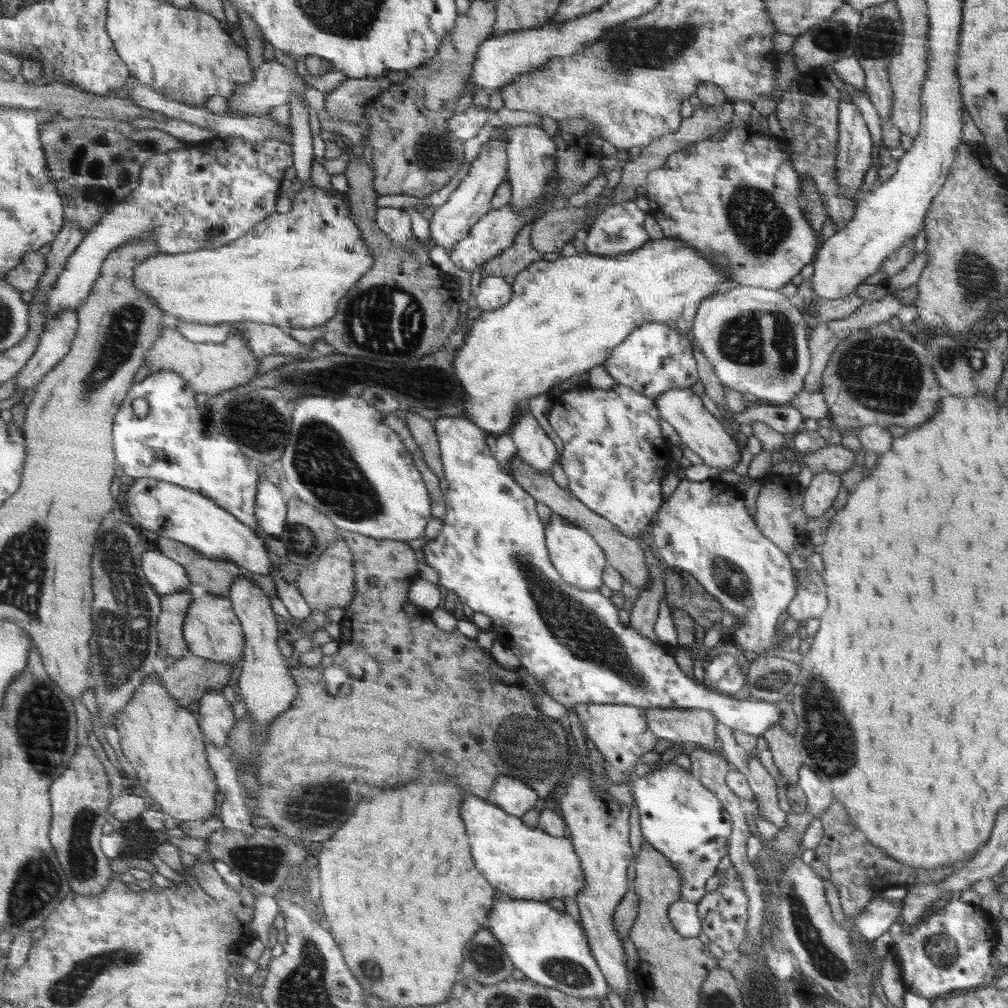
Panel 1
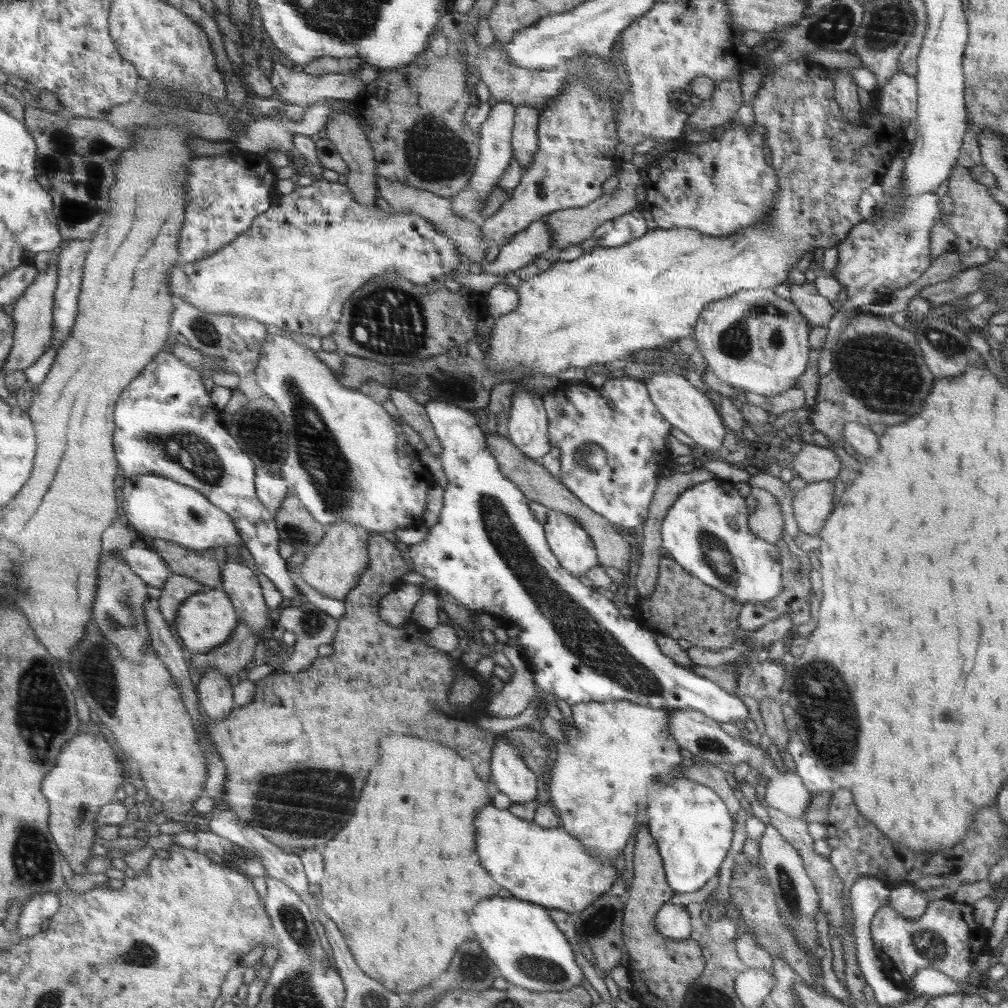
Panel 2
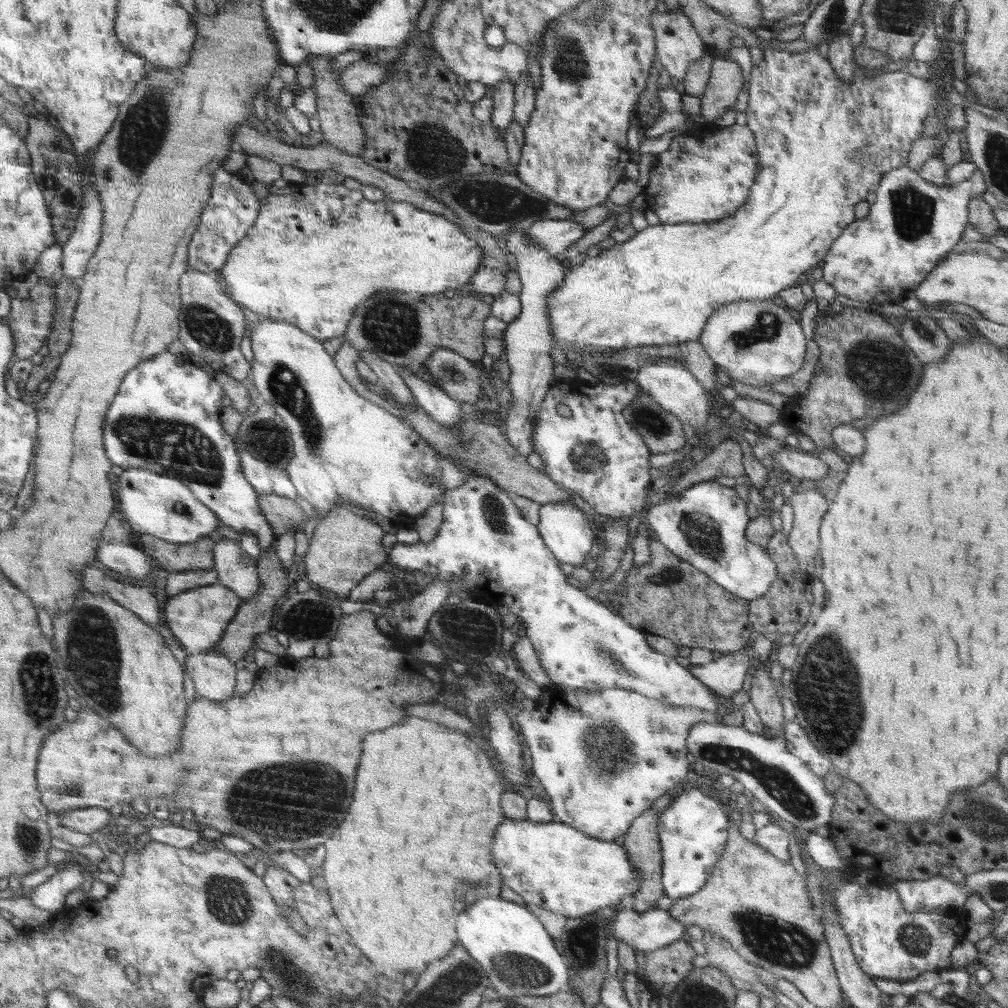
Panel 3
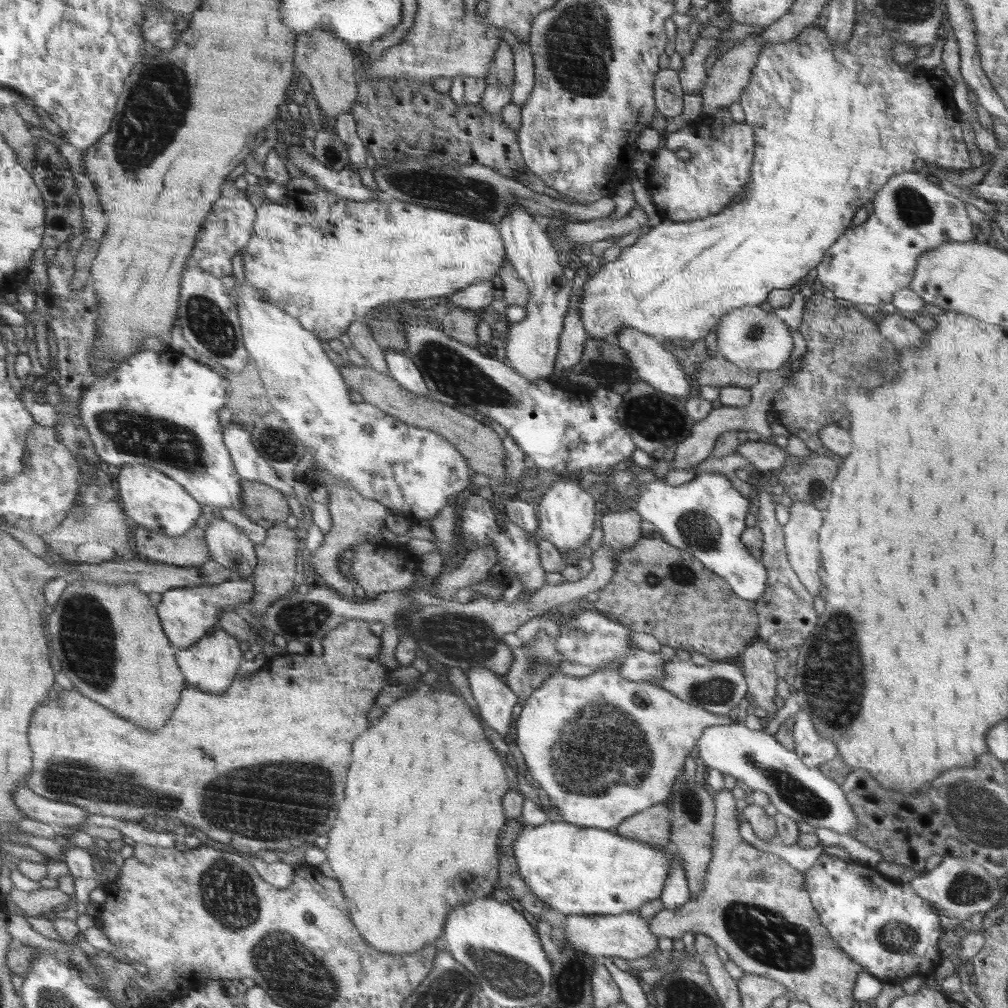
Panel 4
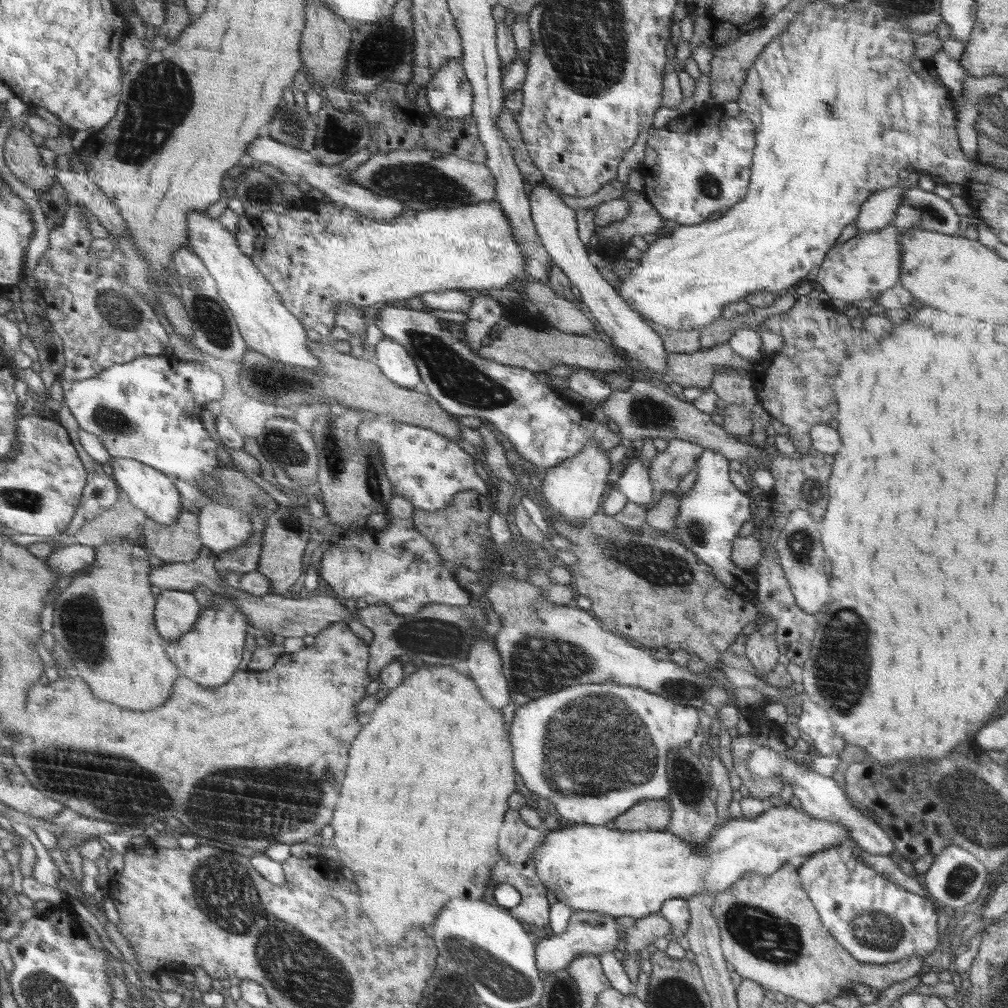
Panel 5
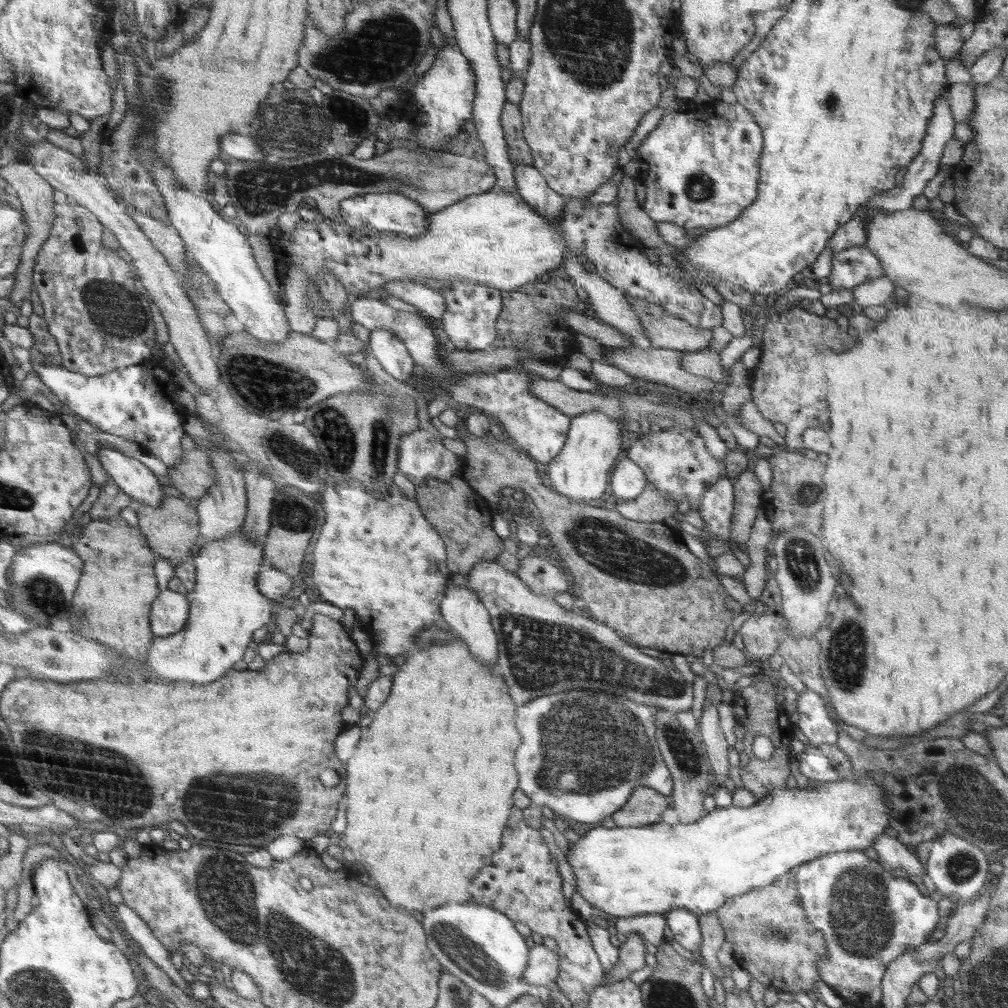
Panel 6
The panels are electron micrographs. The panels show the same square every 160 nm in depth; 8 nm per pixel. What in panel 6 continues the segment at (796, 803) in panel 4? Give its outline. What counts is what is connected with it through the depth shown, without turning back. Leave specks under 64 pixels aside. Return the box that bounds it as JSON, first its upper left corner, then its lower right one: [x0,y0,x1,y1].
[872,834,926,881]

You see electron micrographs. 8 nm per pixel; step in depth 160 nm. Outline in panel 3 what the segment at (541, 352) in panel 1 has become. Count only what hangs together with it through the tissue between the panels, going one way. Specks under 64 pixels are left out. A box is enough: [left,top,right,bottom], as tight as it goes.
[547,26,936,353]

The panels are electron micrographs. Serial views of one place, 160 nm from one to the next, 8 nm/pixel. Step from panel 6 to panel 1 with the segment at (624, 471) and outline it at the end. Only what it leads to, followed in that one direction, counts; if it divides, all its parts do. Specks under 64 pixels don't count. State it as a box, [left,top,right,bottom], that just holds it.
[653,476,797,656]

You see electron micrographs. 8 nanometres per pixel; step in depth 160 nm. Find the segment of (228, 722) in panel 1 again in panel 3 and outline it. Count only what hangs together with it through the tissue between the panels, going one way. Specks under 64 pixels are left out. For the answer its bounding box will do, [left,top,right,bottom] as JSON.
[184,647,236,701]

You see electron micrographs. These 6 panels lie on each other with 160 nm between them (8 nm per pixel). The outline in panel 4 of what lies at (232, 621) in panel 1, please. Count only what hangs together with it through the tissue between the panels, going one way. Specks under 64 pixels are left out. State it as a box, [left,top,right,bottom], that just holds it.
[158,578,254,650]

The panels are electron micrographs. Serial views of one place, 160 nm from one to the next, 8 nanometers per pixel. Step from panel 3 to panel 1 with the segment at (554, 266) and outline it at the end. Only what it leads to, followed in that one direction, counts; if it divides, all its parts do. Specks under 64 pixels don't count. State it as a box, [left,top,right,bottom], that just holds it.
[509,411,558,473]

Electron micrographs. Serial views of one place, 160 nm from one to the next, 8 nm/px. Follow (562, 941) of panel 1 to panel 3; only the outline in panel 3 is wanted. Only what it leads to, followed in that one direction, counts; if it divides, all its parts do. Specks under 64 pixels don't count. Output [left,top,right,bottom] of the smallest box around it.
[458,896,568,997]

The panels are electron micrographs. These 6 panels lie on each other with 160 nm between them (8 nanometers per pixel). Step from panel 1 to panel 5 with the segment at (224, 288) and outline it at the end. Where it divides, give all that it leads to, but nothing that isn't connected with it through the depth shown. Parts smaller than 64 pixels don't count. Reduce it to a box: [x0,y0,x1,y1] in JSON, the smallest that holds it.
[250,198,526,341]

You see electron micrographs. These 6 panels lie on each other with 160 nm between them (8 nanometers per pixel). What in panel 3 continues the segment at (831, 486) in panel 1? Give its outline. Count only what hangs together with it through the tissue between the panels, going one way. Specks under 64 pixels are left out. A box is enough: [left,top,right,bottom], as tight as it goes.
[787,489,830,579]

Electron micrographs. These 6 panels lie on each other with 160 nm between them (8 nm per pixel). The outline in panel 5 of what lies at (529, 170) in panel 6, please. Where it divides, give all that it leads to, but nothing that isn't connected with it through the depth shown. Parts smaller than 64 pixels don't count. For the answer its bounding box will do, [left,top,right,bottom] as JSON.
[530,186,667,373]

